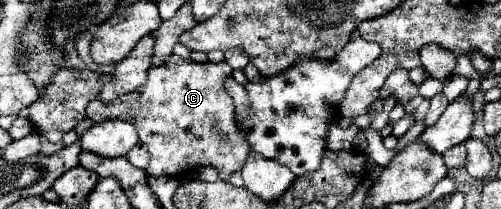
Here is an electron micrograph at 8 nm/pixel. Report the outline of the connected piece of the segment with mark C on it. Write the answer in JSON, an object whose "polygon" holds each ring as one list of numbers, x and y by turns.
{"polygon":[[171,55,163,65,159,67,151,67,149,69,149,77,147,83,141,85,137,91,131,91,119,99,115,99,112,103,107,101,91,101,87,105,85,117,91,119,93,123,101,123,107,119,121,119,121,121,129,121,135,125,137,133,139,133,139,141,147,145,149,153,151,153,151,161,149,167,145,169,147,175,151,177,189,177,193,171,197,171,203,165,211,165,217,167,221,173,221,179,227,181,229,173,239,171,243,167,243,161,249,155,247,143,243,141,243,137,239,137,239,129,235,129,235,107,233,107,233,99,229,97,227,89,223,87,225,79,231,75,231,67,221,61,221,63,197,63,193,59,181,59,177,55]]}

